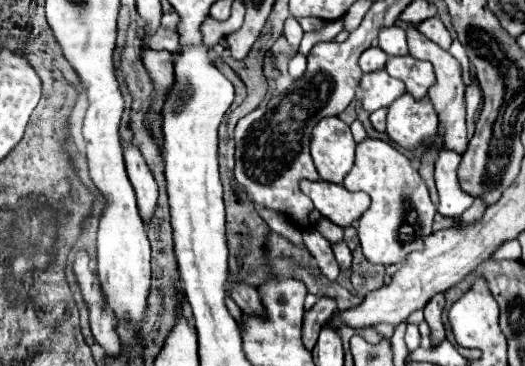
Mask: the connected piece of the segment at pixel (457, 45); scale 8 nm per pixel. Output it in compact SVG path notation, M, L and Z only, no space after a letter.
M455 39L450 46L449 53L459 61L462 67L462 79L465 86L468 86L471 81L469 73L470 61L466 54L465 47L457 39Z

